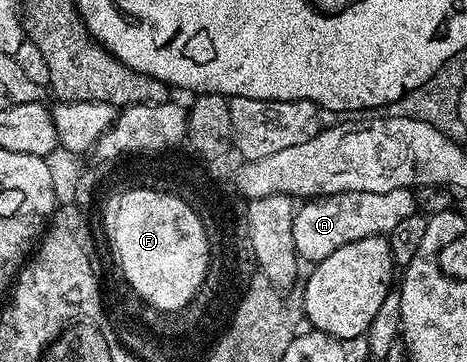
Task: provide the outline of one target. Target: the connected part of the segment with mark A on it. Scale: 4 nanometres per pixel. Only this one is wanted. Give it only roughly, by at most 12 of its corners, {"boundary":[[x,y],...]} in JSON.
{"boundary":[[409,189],[343,192],[301,203],[301,261],[392,234],[417,215]]}

